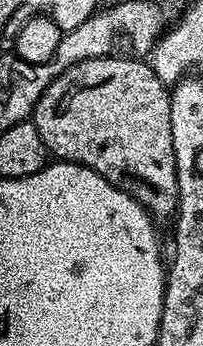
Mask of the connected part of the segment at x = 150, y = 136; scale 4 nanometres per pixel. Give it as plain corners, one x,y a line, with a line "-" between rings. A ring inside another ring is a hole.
132,55
116,56
86,59
62,71
62,75
58,75
49,83
46,91
42,91
30,120
38,127
38,135
42,135
42,143
46,143
53,158
73,161
98,171
102,179
130,194
153,218
171,218
180,196
174,159
174,135
170,135
172,99
169,86
158,79
147,60

